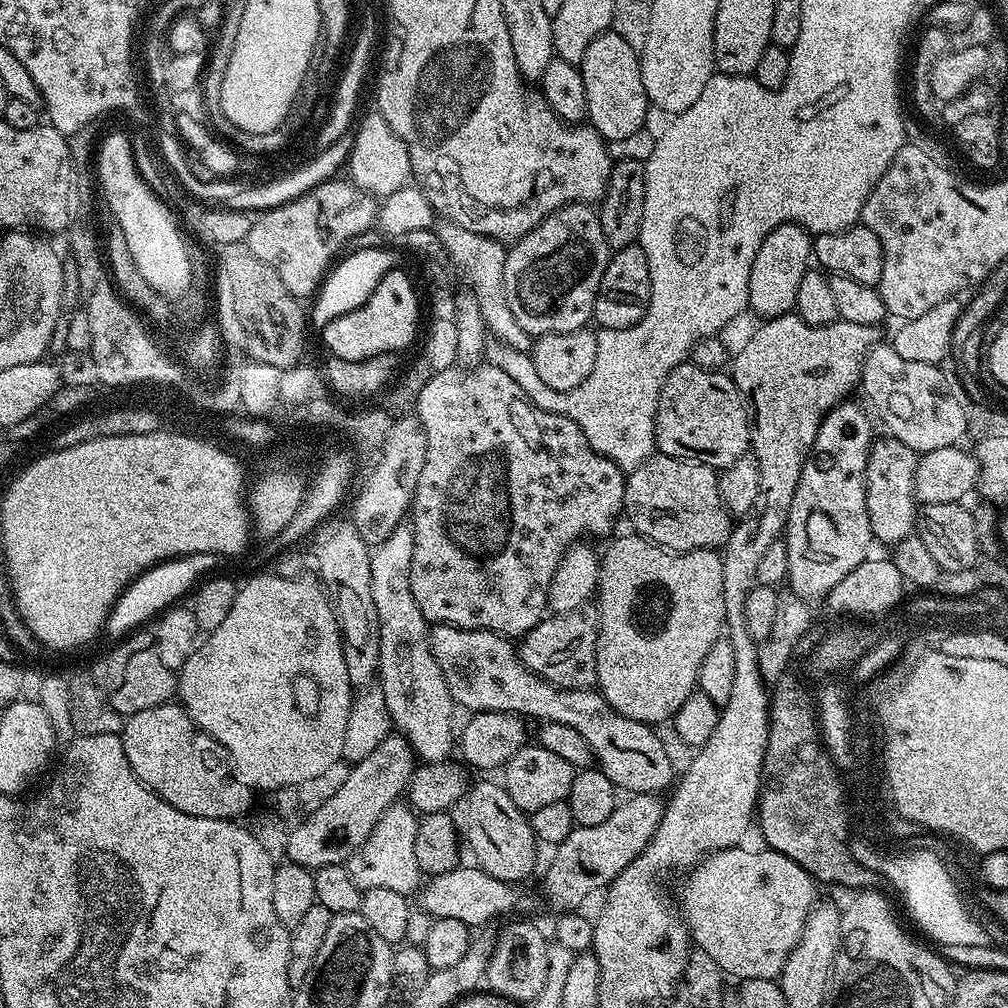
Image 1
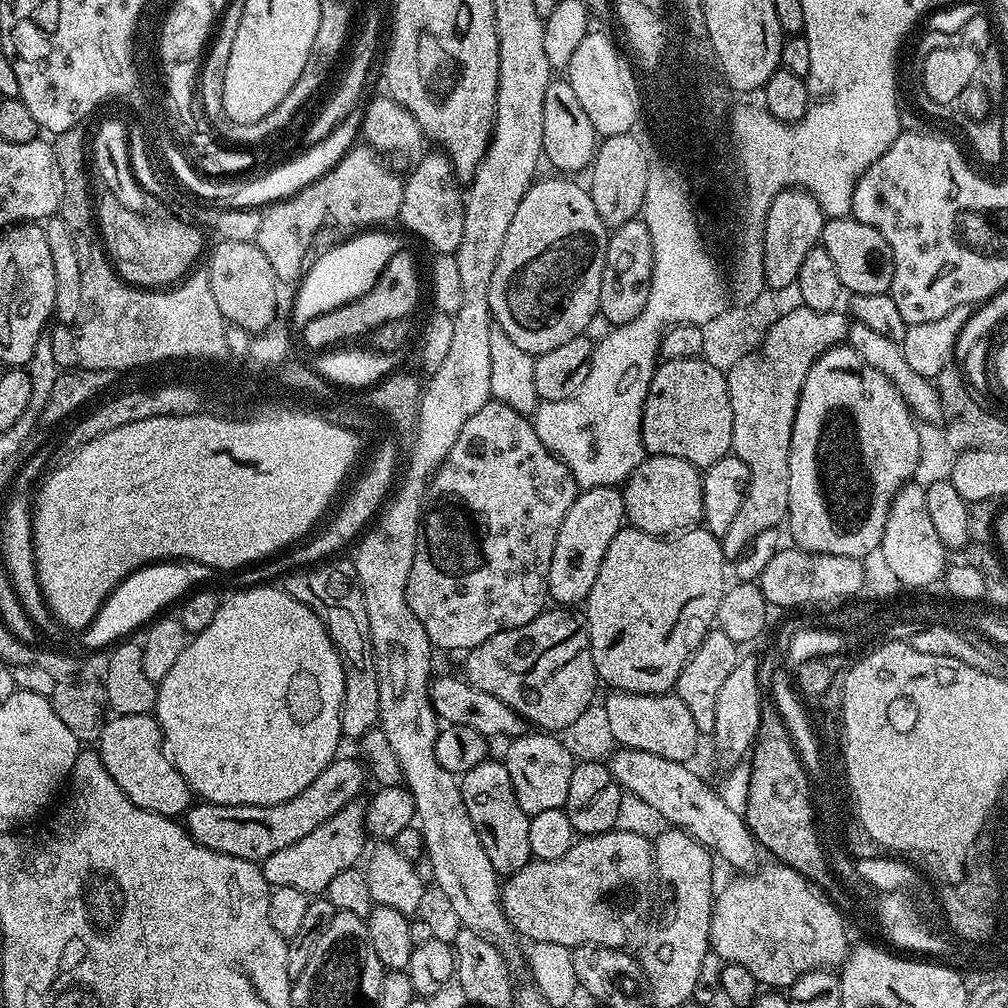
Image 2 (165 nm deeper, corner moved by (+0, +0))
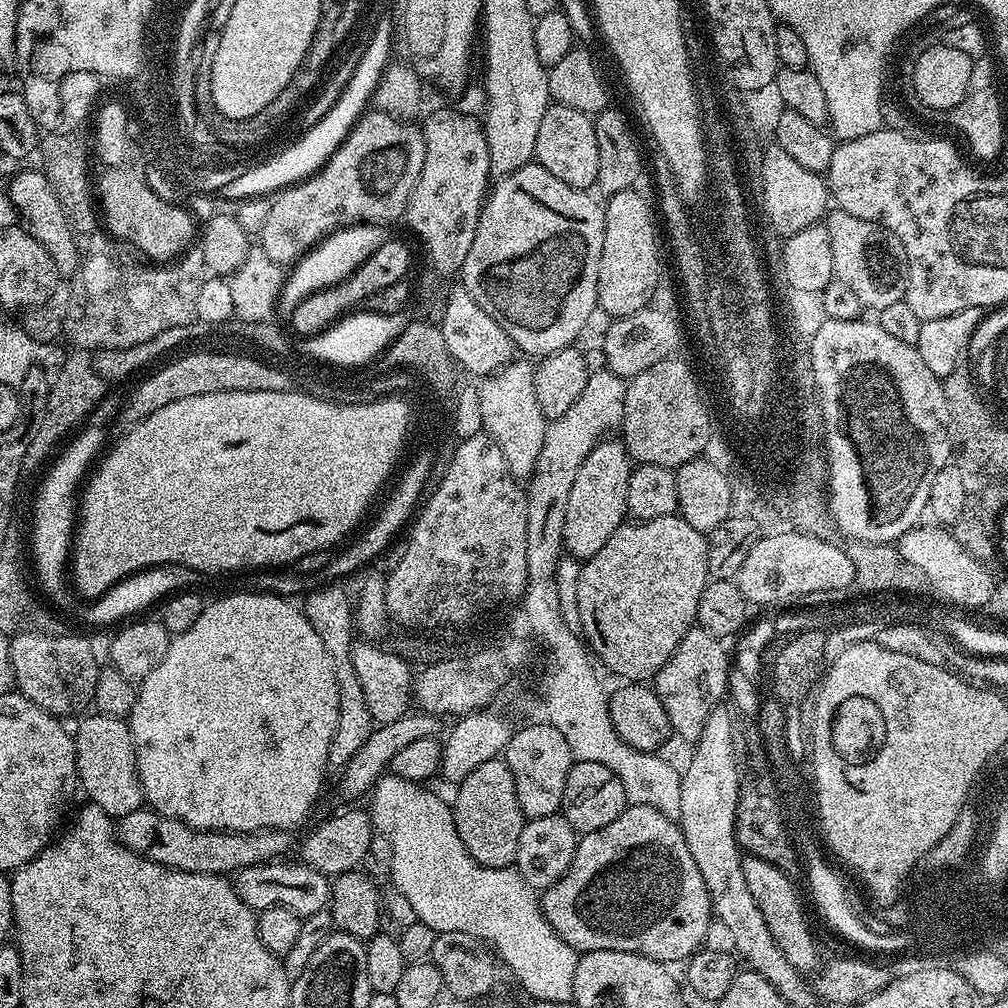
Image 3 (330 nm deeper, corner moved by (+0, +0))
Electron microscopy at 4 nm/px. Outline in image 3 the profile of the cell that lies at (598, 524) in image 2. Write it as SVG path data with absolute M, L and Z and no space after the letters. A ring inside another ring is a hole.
M616 438L601 440L590 454L586 454L586 462L578 466L578 478L574 478L574 486L570 486L564 523L564 551L581 562L598 554L598 550L610 542L610 534L614 534L628 516L626 486L630 486L633 465L623 443L612 439Z

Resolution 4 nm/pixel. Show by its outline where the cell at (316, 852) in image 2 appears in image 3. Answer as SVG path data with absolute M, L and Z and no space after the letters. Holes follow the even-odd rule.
M284 862L251 864L235 873L236 892L246 902L248 908L258 914L274 906L286 906L288 910L294 910L303 918L323 912L329 907L332 898L332 885L329 877L303 862L280 863Z

